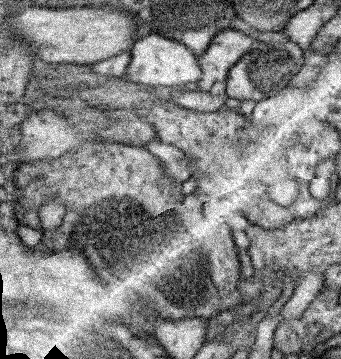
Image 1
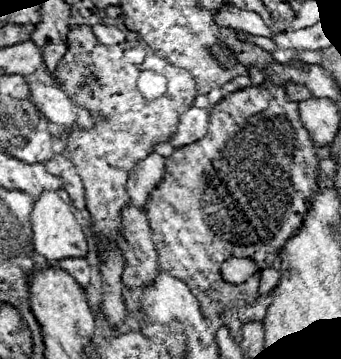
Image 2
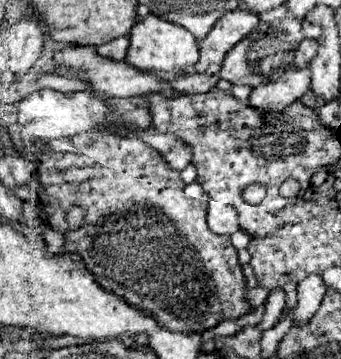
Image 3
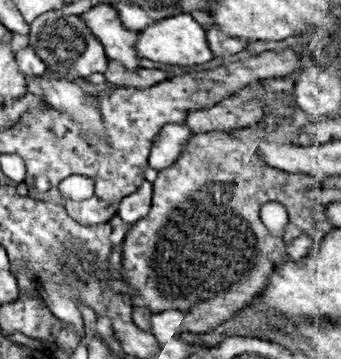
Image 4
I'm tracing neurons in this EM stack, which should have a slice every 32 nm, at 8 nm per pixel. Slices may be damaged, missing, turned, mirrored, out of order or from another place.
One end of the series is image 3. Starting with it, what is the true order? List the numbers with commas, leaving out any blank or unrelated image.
3, 1, 2, 4

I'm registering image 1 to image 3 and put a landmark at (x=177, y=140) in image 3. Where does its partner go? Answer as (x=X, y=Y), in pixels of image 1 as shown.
(x=185, y=153)

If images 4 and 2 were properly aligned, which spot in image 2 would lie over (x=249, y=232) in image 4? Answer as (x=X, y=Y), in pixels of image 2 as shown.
(x=242, y=240)

